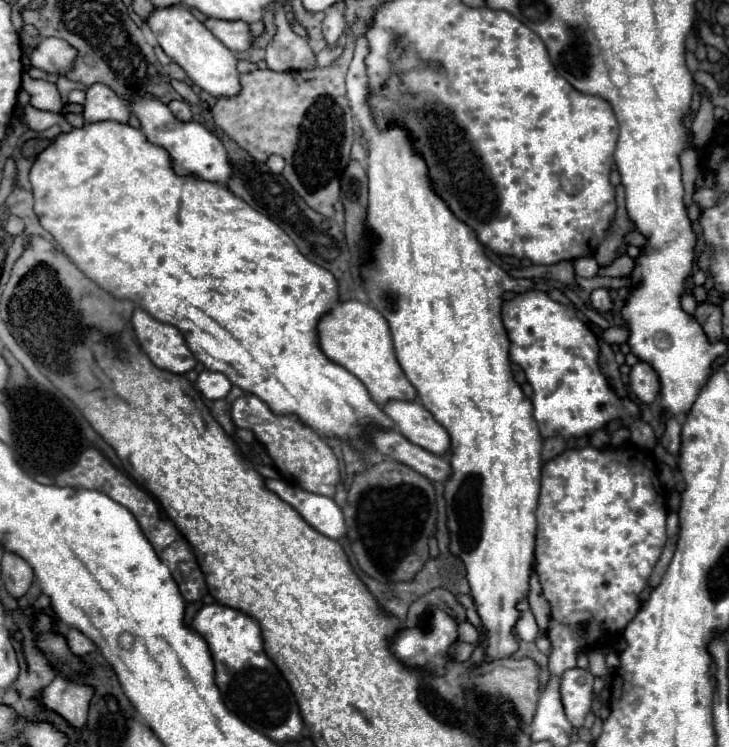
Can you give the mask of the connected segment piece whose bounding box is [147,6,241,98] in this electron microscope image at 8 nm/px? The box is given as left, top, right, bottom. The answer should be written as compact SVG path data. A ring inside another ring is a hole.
M179 6L155 8L147 18L147 26L157 36L157 42L163 48L163 52L173 62L177 62L201 90L209 92L215 98L235 96L241 90L239 74L235 68L237 66L235 54L225 44L221 44L221 40L217 40L213 32L207 30L205 24L199 22L187 8Z

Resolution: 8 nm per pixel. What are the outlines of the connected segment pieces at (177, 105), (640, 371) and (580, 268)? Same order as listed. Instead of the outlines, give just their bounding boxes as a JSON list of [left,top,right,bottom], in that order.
[[169,100,191,120],[629,362,659,404],[573,256,599,278]]

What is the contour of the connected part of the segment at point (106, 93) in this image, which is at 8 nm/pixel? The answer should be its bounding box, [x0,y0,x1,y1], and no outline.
[83,84,129,124]

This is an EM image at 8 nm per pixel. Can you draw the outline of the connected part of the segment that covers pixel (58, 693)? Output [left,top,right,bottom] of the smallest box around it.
[35,676,93,728]

